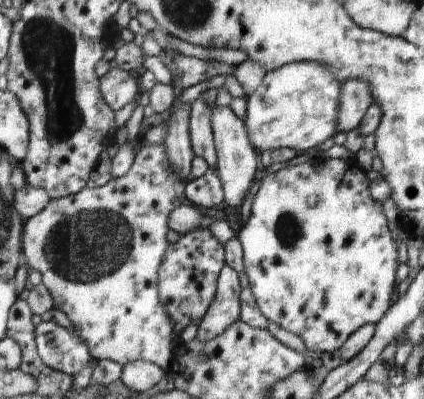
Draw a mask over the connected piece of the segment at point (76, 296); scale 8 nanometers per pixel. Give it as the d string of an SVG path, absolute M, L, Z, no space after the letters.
M164 141L161 143L146 143L135 156L135 161L131 165L131 169L127 171L123 177L113 177L108 183L105 183L103 187L97 187L95 189L83 189L76 195L69 195L63 198L54 198L49 201L49 204L43 211L39 211L34 217L29 219L29 223L24 228L24 255L27 259L27 265L31 271L39 272L43 276L41 283L49 289L51 293L54 308L61 310L67 316L67 319L73 324L73 327L77 329L79 337L83 341L87 341L89 350L92 351L93 358L96 361L109 359L117 362L121 366L129 365L138 360L149 361L161 365L163 369L167 369L170 359L175 347L171 345L173 338L173 321L169 319L169 315L165 313L163 309L163 303L159 301L159 289L157 289L157 277L159 277L159 267L163 263L163 255L167 253L169 249L169 241L167 240L167 233L171 229L169 227L169 213L173 213L173 209L177 209L182 202L187 199L193 203L193 205L199 205L199 207L212 208L217 207L224 201L224 192L221 181L215 170L211 170L205 173L202 177L194 179L193 181L183 181L169 165L168 150L165 149Z

